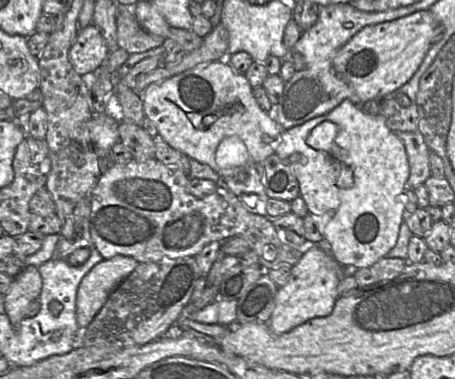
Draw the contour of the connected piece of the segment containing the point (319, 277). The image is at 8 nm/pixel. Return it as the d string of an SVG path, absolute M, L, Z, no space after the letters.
M325 239L323 245L307 246L301 259L292 266L288 282L278 288L275 306L267 325L275 334L286 333L316 317L329 315L338 298L337 286L343 277L343 267L332 256Z

